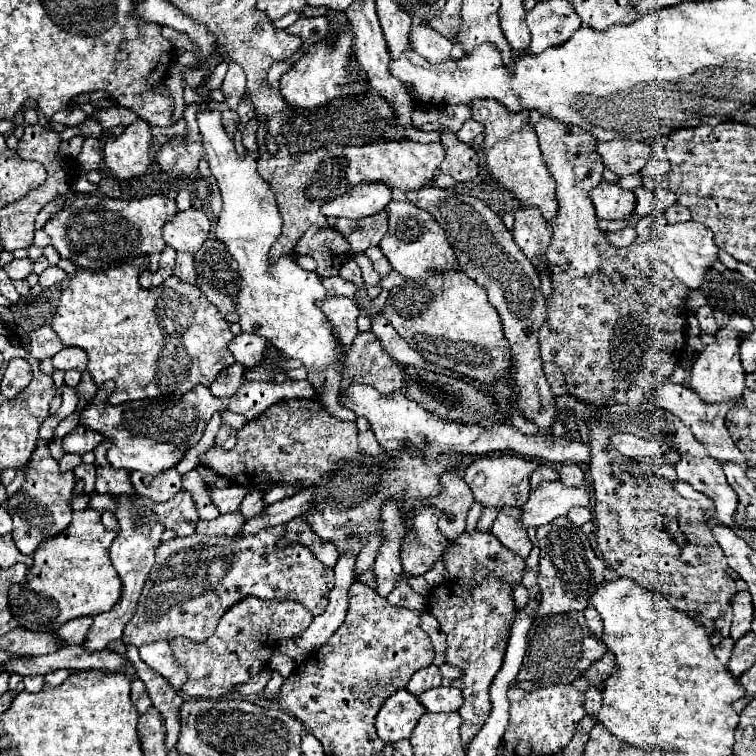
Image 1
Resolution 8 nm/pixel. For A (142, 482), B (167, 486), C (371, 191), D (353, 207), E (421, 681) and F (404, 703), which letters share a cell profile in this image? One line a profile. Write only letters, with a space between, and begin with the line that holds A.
A B
C D
E
F

